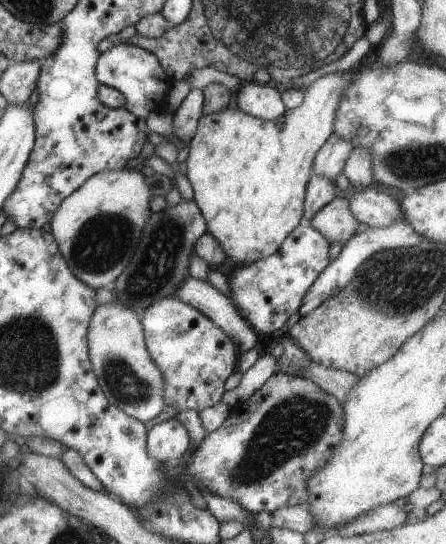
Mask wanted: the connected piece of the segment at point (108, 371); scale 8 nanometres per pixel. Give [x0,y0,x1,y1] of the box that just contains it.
[86,304,166,425]

